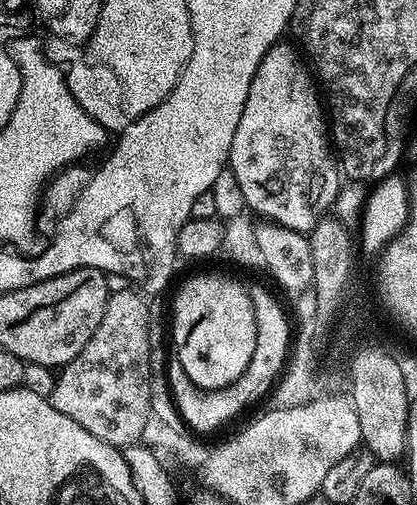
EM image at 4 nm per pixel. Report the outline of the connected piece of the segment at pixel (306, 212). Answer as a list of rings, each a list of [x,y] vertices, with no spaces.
[[[282,40],[271,47],[263,60],[259,60],[259,68],[255,68],[251,92],[247,92],[247,104],[243,104],[243,116],[239,116],[239,128],[235,128],[235,140],[231,140],[228,169],[233,171],[243,190],[246,207],[262,214],[265,217],[262,219],[270,223],[310,232],[333,209],[343,178],[331,149],[323,102],[302,55],[288,41]]]

